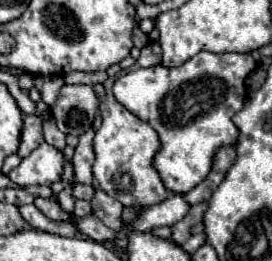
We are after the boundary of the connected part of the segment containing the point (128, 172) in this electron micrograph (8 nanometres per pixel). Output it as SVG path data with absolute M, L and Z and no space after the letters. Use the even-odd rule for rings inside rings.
M149 42L143 50L141 56L137 58L137 62L131 68L121 71L114 77L103 84L105 86L105 96L101 98L101 106L99 106L99 114L101 114L101 128L95 134L93 146L95 146L95 164L93 164L93 174L95 180L99 182L99 186L109 194L119 198L125 206L143 206L149 208L161 200L165 200L169 196L169 190L165 188L165 184L161 182L155 166L153 166L153 158L159 152L159 136L157 132L143 120L139 120L135 114L131 114L123 104L119 104L111 92L111 86L117 78L131 70L145 68L145 66L155 66L161 64L161 46L157 42ZM119 178L129 178L131 180L131 188L123 188L123 184L119 182Z

